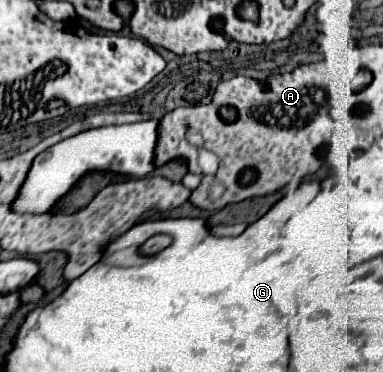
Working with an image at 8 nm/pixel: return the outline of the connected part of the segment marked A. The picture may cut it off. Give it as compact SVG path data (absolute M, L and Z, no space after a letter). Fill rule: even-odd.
M305 64L287 74L271 74L263 82L245 76L223 80L209 104L175 108L159 120L155 166L163 166L171 160L181 160L187 164L187 170L191 174L201 174L201 168L197 164L199 148L191 148L185 138L187 130L191 128L203 136L203 148L219 156L219 170L215 174L215 180L225 186L225 192L219 200L209 200L207 188L211 182L201 182L195 190L191 190L189 198L189 202L197 208L215 212L225 204L271 194L271 190L275 192L289 182L301 182L301 178L319 170L317 156L333 132L329 108L335 100L337 90L333 90L333 80L329 80L327 88L321 88L317 74L323 74L323 70L315 70L315 64ZM221 106L235 108L237 118L233 122L223 120L219 114ZM243 170L255 172L255 178L245 186L241 184Z

